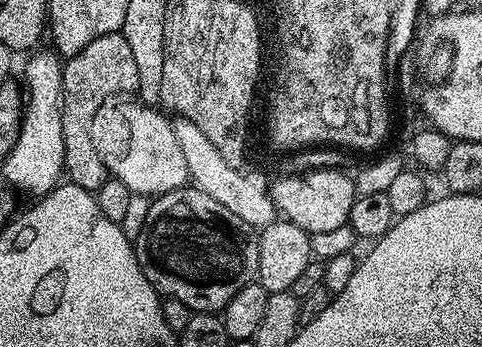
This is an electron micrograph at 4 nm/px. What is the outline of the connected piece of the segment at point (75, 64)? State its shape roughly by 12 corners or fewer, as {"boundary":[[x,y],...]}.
{"boundary":[[121,31],[64,60],[68,182],[94,193],[105,166],[91,145],[100,107],[138,90]]}

